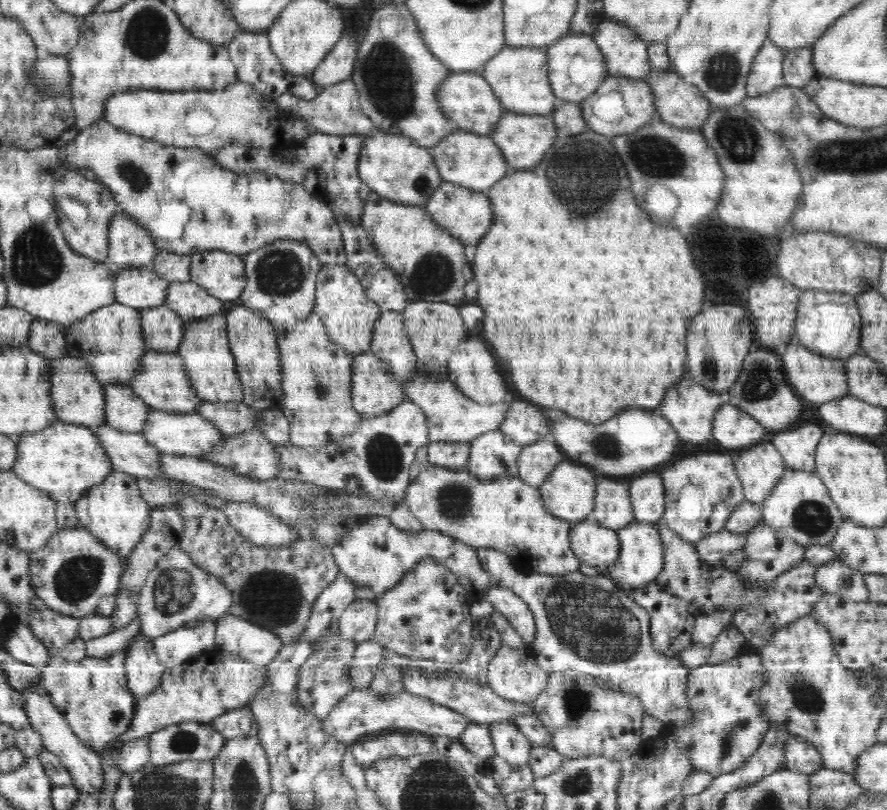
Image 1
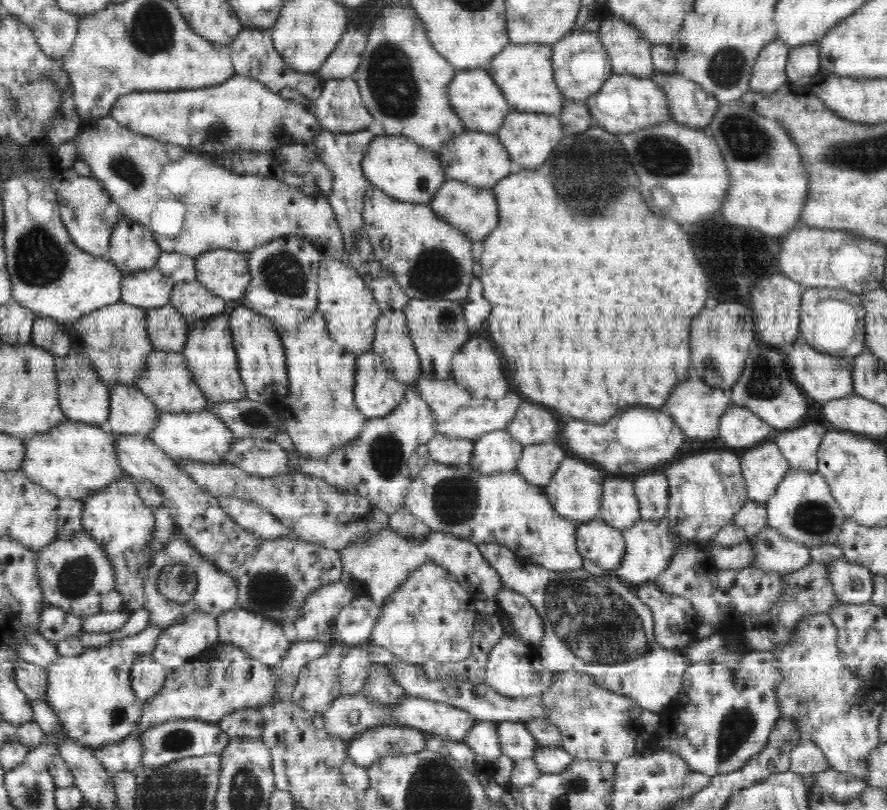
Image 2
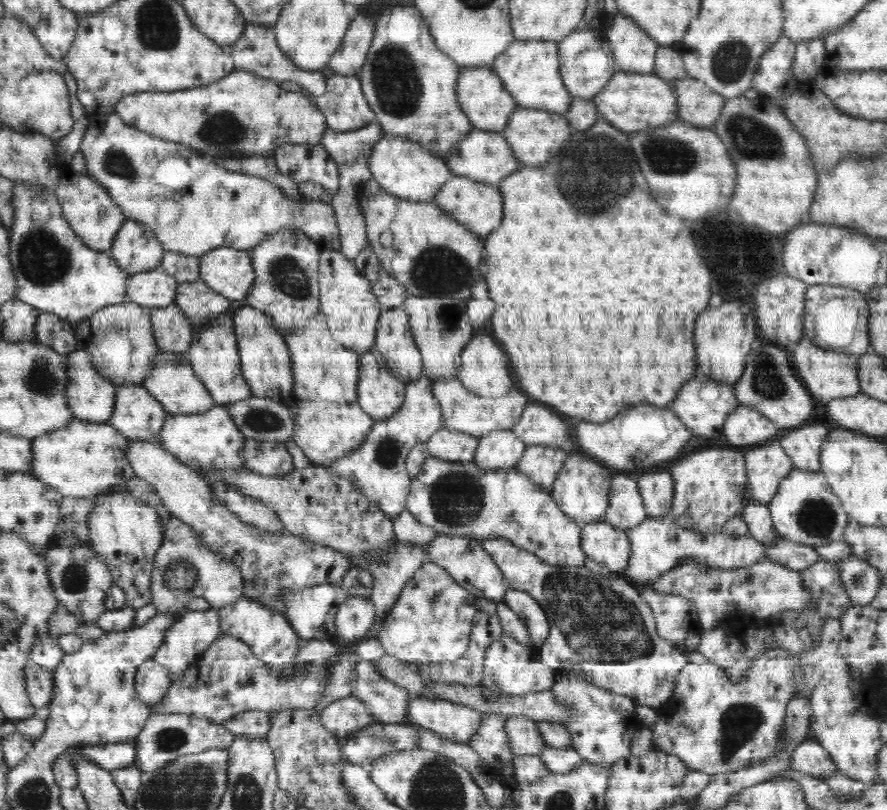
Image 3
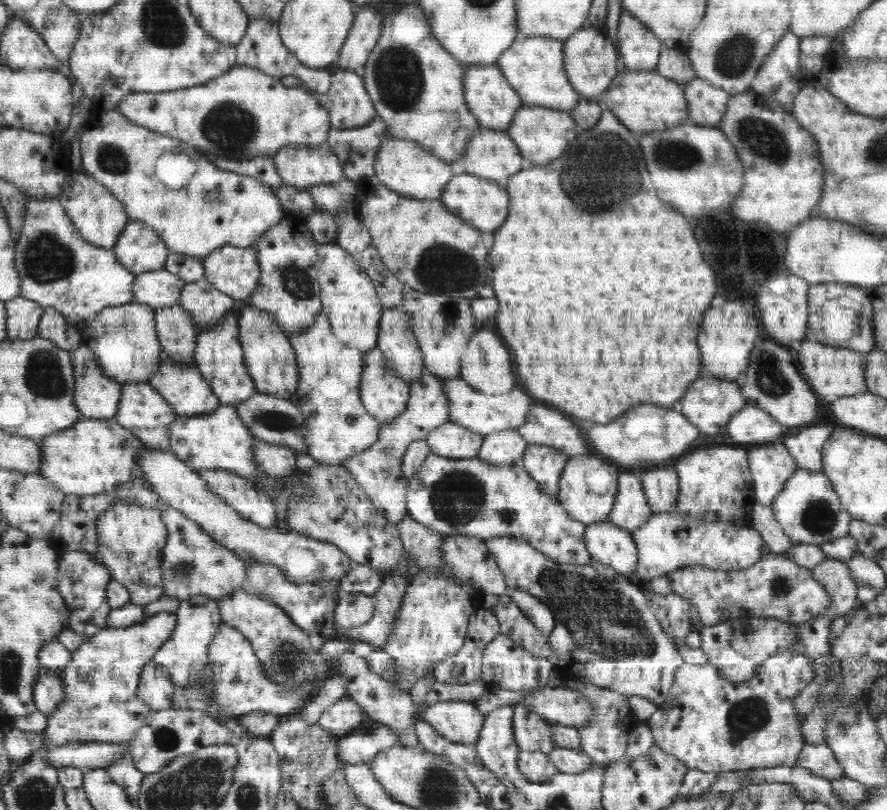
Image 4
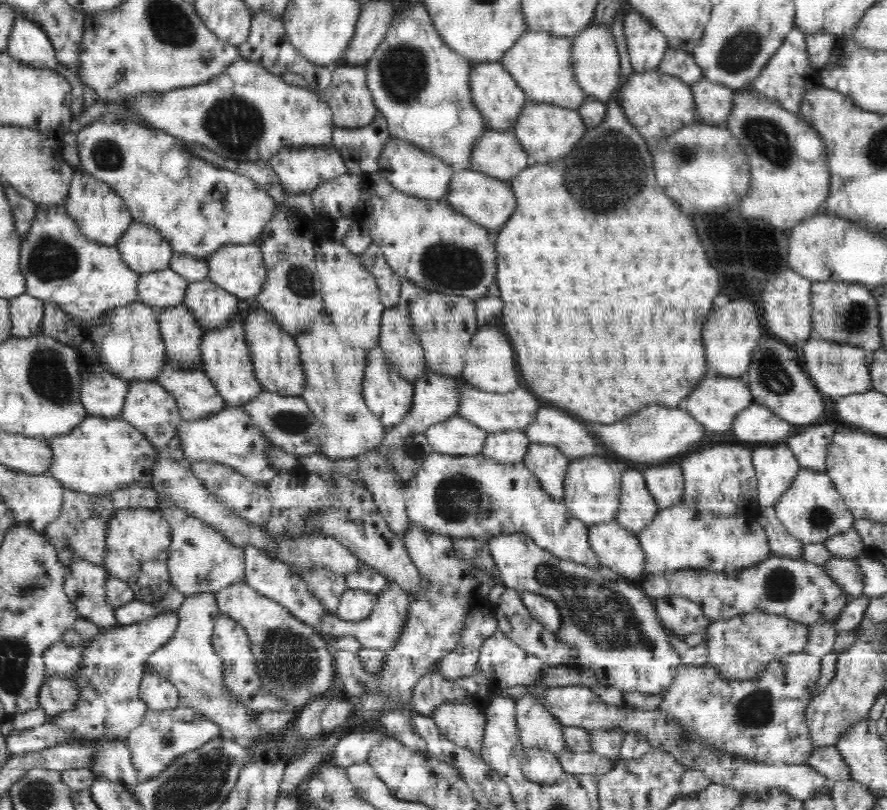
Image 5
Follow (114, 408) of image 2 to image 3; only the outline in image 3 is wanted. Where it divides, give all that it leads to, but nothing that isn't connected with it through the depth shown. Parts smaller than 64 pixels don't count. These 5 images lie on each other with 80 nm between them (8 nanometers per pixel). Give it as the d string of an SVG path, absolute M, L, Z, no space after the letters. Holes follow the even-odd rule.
M141 384L117 385L115 389L114 410L107 423L129 439L145 440L159 444L159 434L164 419L169 414L163 404L156 400Z

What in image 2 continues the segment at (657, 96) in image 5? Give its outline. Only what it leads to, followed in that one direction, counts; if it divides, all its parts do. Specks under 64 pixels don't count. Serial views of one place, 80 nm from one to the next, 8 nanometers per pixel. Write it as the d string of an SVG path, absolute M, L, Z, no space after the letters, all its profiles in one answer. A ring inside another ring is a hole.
M612 73L604 86L584 101L594 120L592 126L599 126L606 132L628 134L628 132L639 131L650 125L670 121L670 111L664 90L658 87L650 76Z

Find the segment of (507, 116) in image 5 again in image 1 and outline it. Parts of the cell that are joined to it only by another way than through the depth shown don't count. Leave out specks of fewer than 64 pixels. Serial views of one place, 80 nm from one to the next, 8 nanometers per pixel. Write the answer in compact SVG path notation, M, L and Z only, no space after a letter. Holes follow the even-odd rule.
M478 71L458 72L448 75L444 83L440 84L437 100L444 112L454 124L457 131L474 132L479 135L490 135L496 123L500 122L505 111L496 98L488 82Z

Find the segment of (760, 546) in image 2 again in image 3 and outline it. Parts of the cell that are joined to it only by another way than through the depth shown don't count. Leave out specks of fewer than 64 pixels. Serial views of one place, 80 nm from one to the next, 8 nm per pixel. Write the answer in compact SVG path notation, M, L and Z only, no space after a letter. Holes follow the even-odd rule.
M780 537L778 542L765 546L766 559L772 560L774 564L784 565L786 569L792 569L796 572L806 570L820 559L814 547L786 540L783 537Z

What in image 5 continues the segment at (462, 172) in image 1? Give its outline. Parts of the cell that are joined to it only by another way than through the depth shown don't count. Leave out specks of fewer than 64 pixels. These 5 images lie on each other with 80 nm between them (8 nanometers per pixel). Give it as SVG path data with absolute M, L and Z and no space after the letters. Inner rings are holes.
M489 129L476 140L468 165L470 170L508 182L530 163L512 130Z

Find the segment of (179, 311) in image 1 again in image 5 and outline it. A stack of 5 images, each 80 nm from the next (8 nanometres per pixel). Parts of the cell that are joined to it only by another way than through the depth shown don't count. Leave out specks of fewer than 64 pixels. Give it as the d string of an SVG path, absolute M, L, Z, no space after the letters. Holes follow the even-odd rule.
M210 279L189 283L182 304L195 316L204 330L224 328L237 312L238 298L226 292Z

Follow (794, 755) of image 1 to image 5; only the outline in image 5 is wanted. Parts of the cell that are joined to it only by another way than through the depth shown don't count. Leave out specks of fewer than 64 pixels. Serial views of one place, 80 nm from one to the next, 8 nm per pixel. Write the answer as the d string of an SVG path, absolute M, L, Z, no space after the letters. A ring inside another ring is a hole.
M835 745L816 747L804 763L824 774L831 783L851 779L850 767L844 762L843 756Z

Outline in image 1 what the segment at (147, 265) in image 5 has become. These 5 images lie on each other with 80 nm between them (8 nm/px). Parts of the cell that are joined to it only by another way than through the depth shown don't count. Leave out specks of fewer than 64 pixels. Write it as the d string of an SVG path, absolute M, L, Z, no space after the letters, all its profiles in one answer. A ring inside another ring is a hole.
M118 210L108 227L108 258L120 269L151 267L158 252L155 238L147 227L130 219L130 215Z

